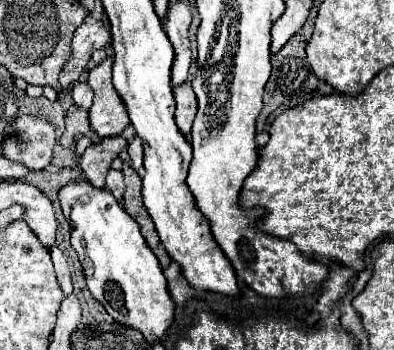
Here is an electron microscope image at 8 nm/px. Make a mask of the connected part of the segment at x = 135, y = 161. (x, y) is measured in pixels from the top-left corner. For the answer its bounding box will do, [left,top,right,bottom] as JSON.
[129,136,143,170]

